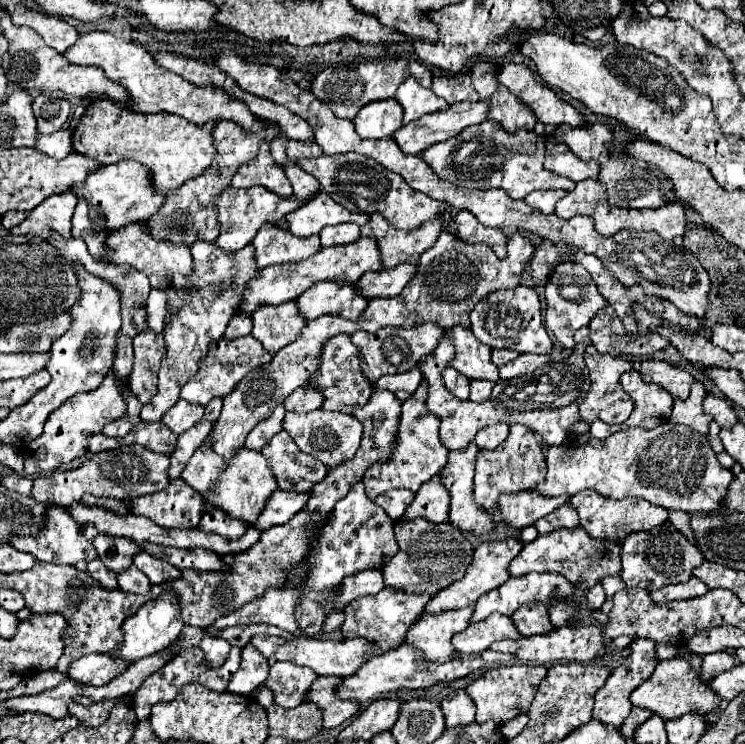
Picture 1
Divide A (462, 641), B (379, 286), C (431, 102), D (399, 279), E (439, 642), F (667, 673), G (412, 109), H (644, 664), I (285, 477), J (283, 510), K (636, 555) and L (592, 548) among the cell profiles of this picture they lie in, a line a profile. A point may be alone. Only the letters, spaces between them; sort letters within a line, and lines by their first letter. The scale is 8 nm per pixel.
A
B D
C G
E
F
H
I
J
K
L

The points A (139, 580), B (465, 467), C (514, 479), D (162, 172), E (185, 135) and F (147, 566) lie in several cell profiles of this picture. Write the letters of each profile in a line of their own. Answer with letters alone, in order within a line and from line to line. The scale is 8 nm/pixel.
A
B
C
D E
F

